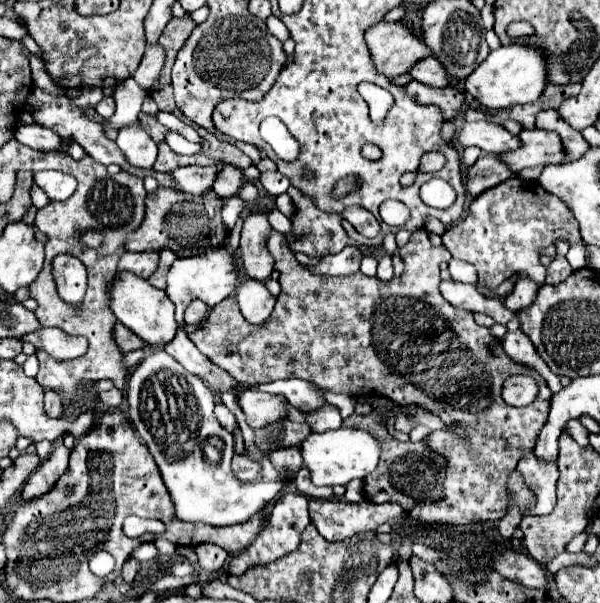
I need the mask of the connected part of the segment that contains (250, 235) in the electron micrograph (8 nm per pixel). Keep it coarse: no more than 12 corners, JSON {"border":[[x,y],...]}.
{"border":[[250,212],[238,258],[244,274],[260,282],[274,270],[266,250],[268,214]]}

